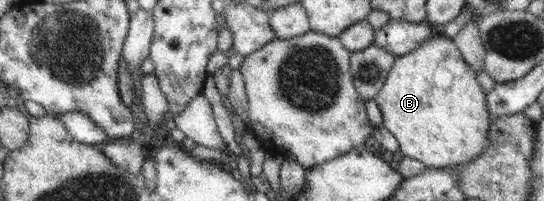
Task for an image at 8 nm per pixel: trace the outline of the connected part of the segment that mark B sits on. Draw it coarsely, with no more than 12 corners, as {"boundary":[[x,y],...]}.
{"boundary":[[451,38],[398,56],[372,100],[399,152],[464,166],[485,92]]}

